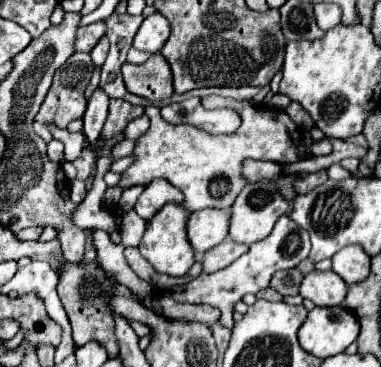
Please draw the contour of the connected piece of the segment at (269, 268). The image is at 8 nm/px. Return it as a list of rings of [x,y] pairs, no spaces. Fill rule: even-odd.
[[[286,214],[276,222],[276,226],[274,226],[274,230],[272,230],[272,234],[268,238],[264,238],[260,242],[254,242],[250,246],[250,250],[246,254],[242,254],[236,262],[232,262],[228,268],[224,268],[220,272],[214,272],[214,274],[202,272],[198,278],[194,278],[192,282],[186,284],[184,292],[174,292],[172,298],[176,298],[178,302],[214,306],[214,308],[218,308],[222,312],[220,324],[226,326],[226,328],[232,328],[234,326],[232,306],[236,302],[240,302],[244,294],[256,294],[256,292],[268,288],[270,278],[272,278],[274,272],[298,266],[304,258],[308,258],[308,252],[310,252],[308,232],[304,228],[300,228],[298,224],[294,224],[290,220],[290,216]]]

